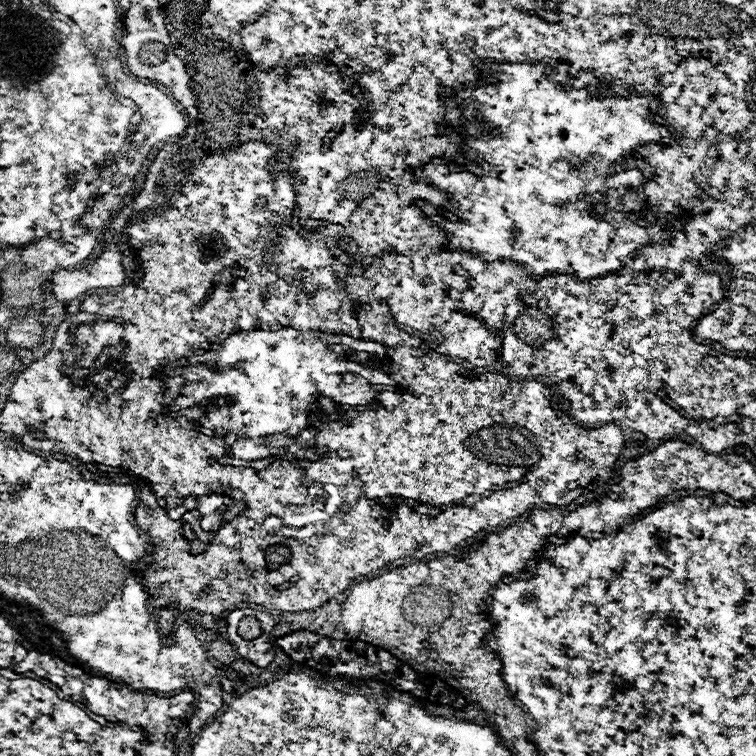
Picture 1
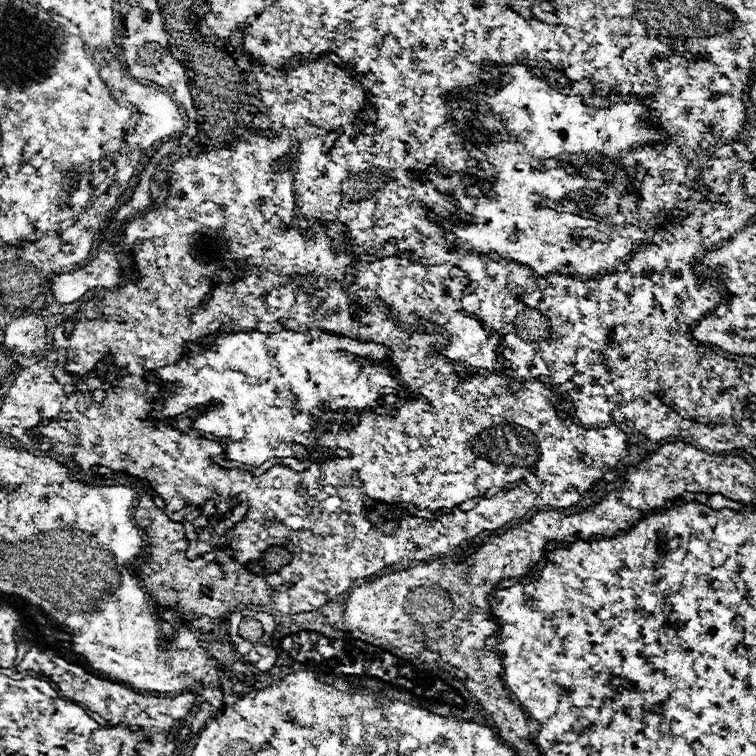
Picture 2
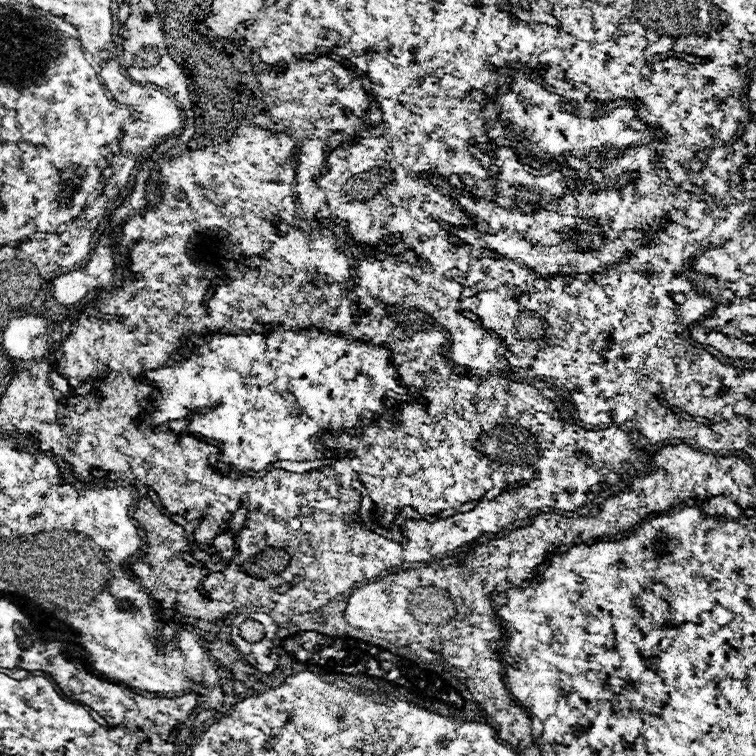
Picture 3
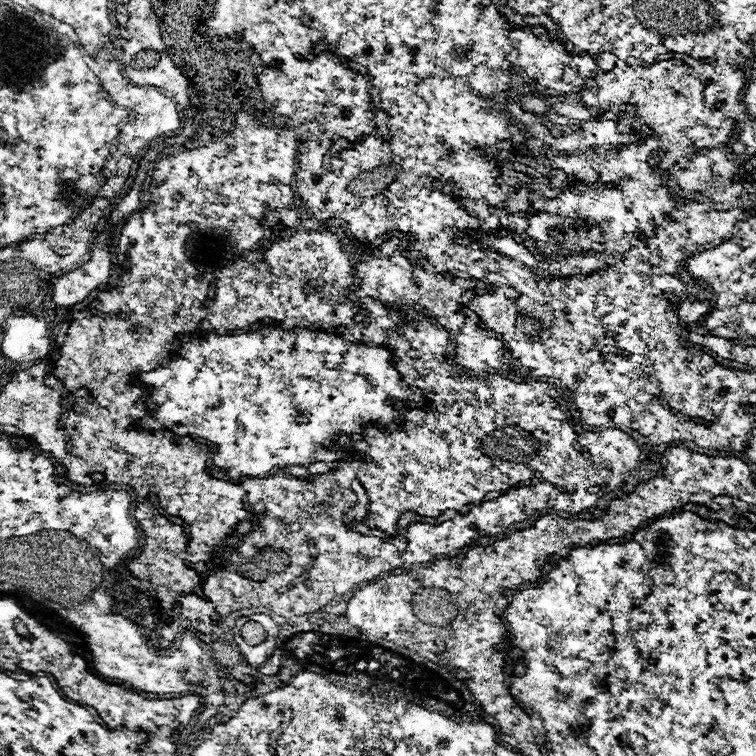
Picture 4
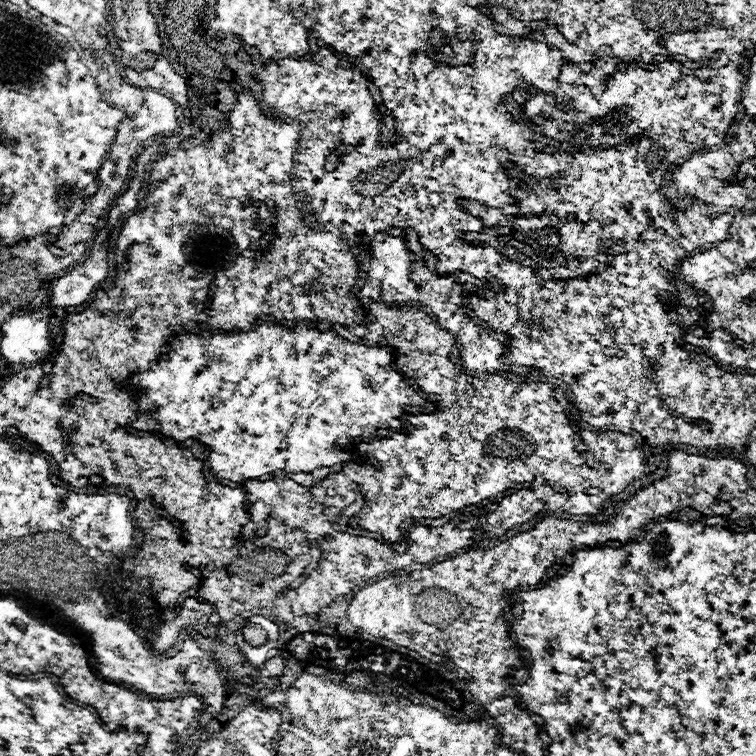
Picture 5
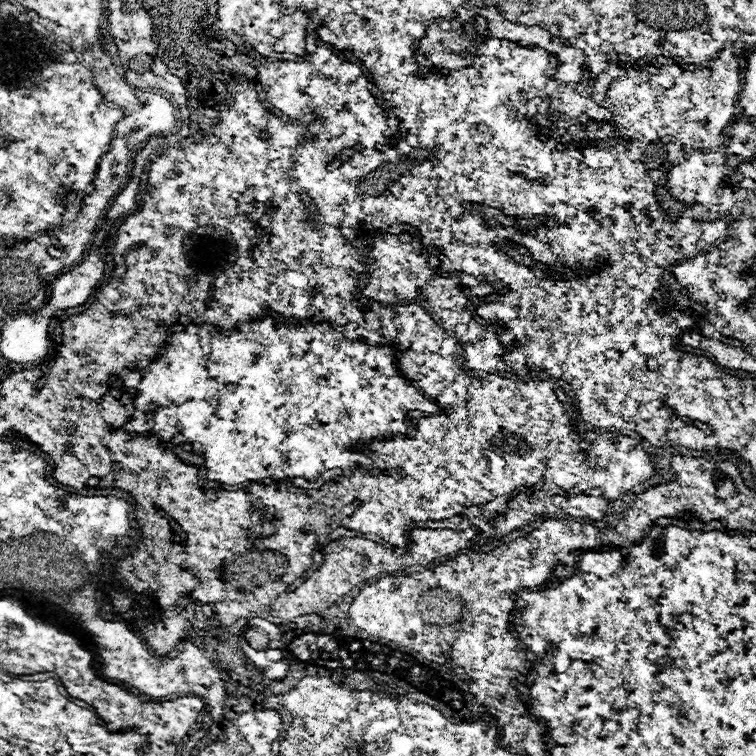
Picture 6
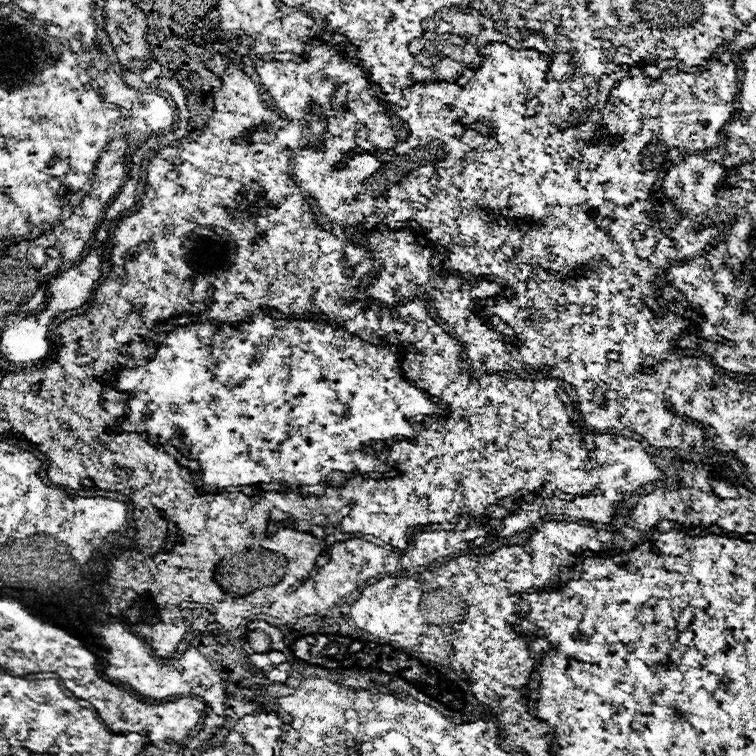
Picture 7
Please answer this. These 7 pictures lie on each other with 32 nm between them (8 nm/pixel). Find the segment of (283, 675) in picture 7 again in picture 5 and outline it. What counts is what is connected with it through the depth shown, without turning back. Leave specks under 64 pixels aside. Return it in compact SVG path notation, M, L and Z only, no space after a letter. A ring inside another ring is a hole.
M274 658L274 660L268 660L264 666L260 666L258 670L262 672L262 676L268 676L268 678L274 678L274 676L282 676L284 674L284 660L282 658Z

